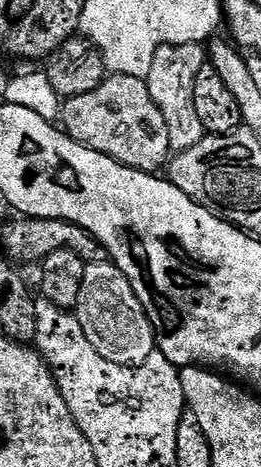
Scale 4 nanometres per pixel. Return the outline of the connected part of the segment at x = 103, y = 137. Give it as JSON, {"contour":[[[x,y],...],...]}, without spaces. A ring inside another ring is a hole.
{"contour":[[[113,74],[105,77],[94,88],[85,94],[67,99],[64,105],[64,133],[75,142],[89,146],[92,150],[102,152],[135,170],[156,172],[165,165],[164,150],[156,143],[152,130],[148,127],[148,110],[152,97],[145,79]]]}

